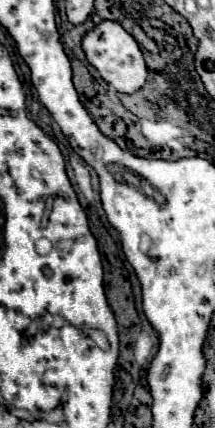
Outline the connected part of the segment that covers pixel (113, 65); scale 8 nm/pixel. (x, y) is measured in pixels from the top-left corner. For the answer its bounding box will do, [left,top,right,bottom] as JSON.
[81,21,147,93]

